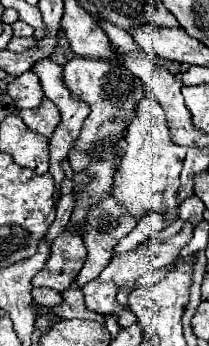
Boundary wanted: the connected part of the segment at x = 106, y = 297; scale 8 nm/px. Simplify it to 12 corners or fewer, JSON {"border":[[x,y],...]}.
{"border":[[90,280],[84,286],[86,308],[118,316],[120,328],[136,322],[116,302],[118,286]]}

